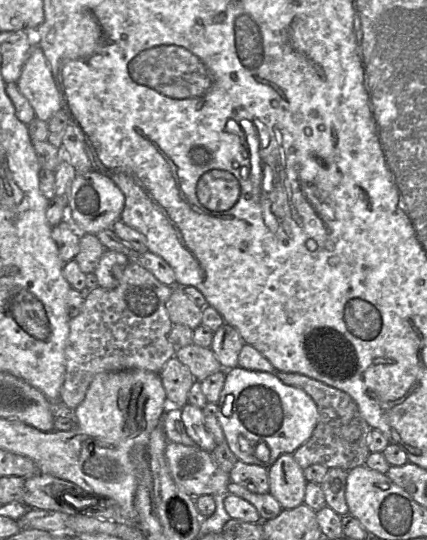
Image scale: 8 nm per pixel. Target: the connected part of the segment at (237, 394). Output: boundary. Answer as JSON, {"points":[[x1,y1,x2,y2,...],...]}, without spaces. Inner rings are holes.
{"points":[[238,365,226,370,218,419,238,460,269,469,281,455,293,454,312,436,319,412,307,392,285,384,275,372,247,370]]}

